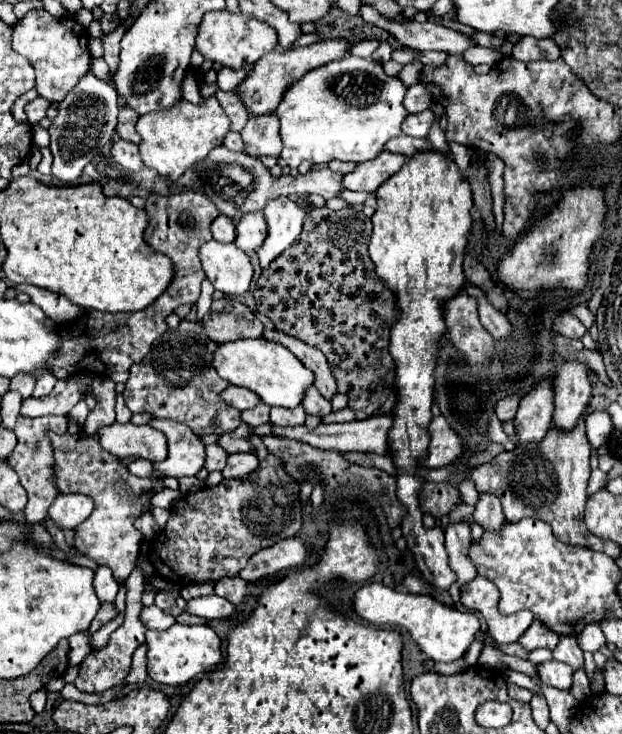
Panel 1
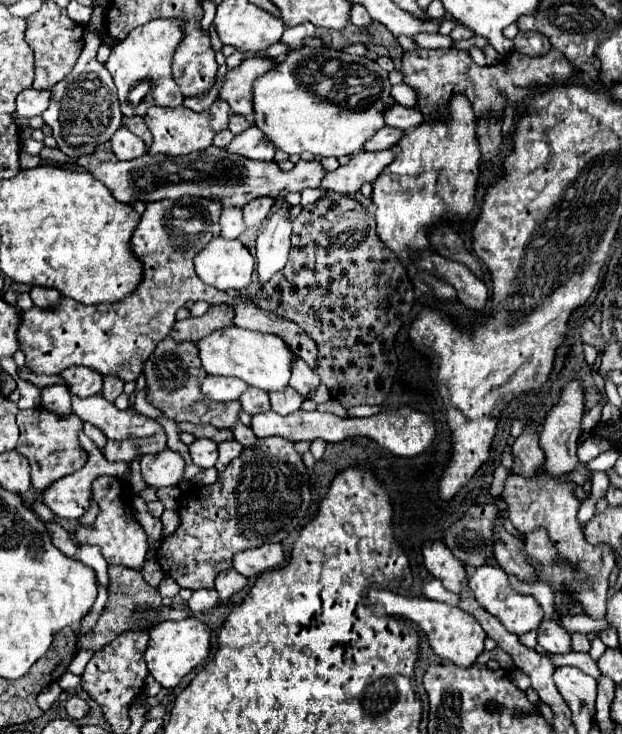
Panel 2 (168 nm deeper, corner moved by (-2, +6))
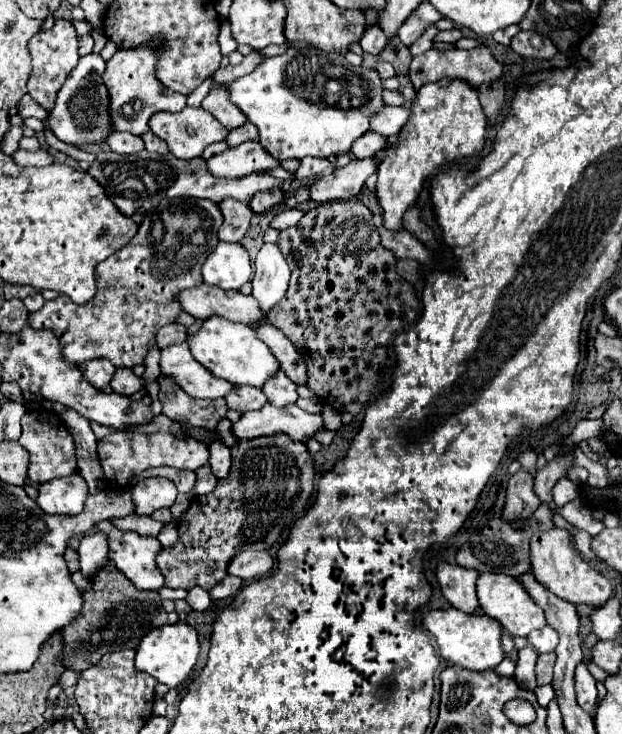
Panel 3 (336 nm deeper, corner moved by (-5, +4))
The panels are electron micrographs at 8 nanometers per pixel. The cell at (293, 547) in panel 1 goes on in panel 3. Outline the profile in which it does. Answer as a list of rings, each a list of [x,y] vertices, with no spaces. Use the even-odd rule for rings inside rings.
[[[243,551],[243,555],[235,555],[235,559],[231,559],[231,567],[227,571],[229,575],[251,581],[255,577],[269,575],[273,563],[275,561],[269,551]]]

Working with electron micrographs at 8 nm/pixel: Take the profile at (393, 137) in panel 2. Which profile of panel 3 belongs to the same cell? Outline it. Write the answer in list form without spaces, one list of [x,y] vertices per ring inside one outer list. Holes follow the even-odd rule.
[[[367,131],[367,135],[363,135],[363,139],[357,139],[351,147],[351,153],[357,159],[365,159],[365,157],[373,157],[377,151],[387,147],[387,139],[385,135],[379,135],[375,131]]]

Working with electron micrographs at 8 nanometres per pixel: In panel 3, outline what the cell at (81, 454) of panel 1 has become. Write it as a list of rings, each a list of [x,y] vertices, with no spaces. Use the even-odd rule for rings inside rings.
[[[109,519],[95,525],[109,537],[109,559],[115,567],[139,589],[161,589],[163,575],[155,563],[161,549],[153,537],[143,537],[135,531],[121,531]]]

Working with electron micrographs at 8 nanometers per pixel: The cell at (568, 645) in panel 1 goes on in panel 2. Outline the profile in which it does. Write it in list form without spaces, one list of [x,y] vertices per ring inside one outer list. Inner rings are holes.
[[[542,621],[538,627],[538,643],[550,653],[568,653],[570,633],[554,621]]]

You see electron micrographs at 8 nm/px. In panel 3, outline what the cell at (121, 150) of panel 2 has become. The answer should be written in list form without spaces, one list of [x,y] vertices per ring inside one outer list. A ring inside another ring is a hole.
[[[113,131],[107,137],[107,145],[111,147],[111,151],[121,153],[121,155],[133,155],[133,153],[143,151],[143,139],[139,135],[131,135],[123,131]]]

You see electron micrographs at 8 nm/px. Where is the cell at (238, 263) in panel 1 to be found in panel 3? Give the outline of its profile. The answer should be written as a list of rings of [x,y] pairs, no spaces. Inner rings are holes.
[[[219,241],[203,265],[203,281],[227,291],[237,291],[251,281],[251,261],[243,245]]]

